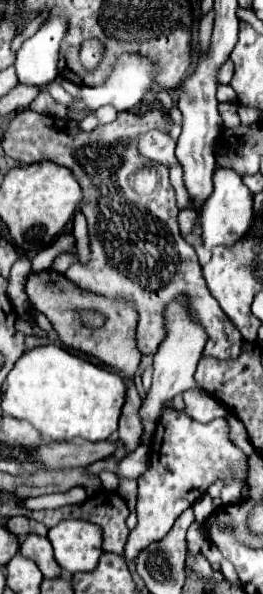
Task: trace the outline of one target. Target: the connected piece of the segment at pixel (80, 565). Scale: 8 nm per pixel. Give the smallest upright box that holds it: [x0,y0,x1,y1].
[48,519,102,573]

